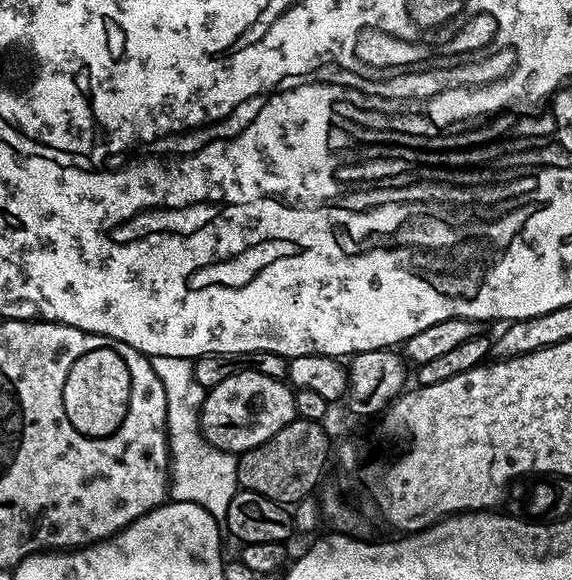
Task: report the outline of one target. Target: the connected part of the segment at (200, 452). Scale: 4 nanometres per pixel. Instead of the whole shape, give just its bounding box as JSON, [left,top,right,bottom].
[151,356,240,520]

